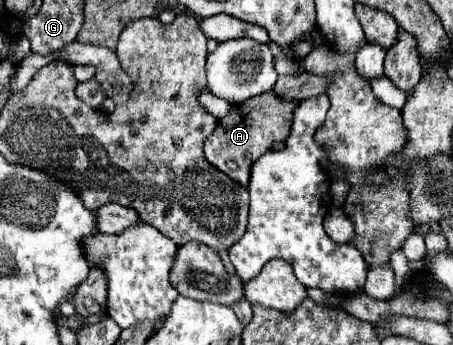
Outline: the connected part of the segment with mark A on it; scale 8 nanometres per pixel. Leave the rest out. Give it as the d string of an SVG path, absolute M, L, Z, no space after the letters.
M271 90L263 92L261 96L243 100L241 104L233 104L233 112L229 112L225 120L217 120L217 128L205 140L205 158L229 178L237 180L241 186L249 186L251 164L267 150L273 150L275 142L285 142L289 138L297 104L297 100L289 102L281 100L281 96L273 96Z

